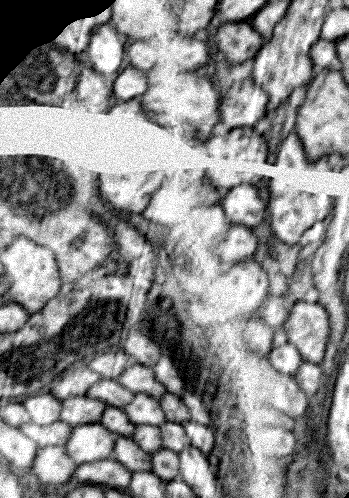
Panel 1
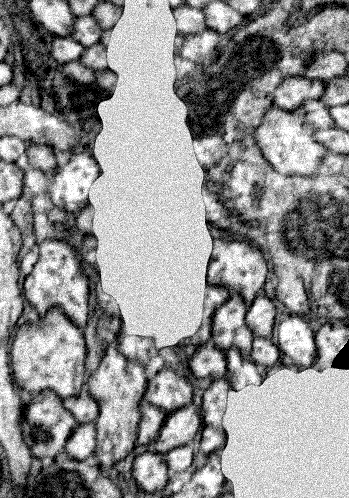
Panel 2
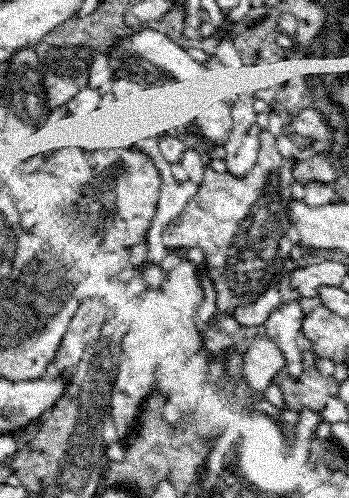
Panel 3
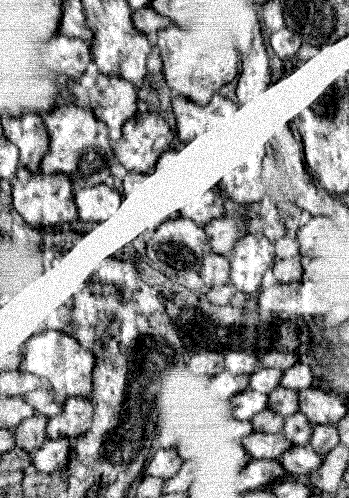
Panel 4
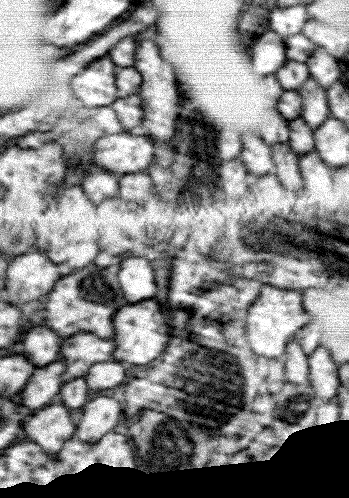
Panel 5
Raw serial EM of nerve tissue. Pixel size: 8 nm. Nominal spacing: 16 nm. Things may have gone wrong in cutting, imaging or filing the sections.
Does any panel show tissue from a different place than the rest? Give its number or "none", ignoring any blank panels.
3

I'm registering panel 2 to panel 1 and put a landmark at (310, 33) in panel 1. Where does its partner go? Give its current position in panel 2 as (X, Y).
(105, 423)

